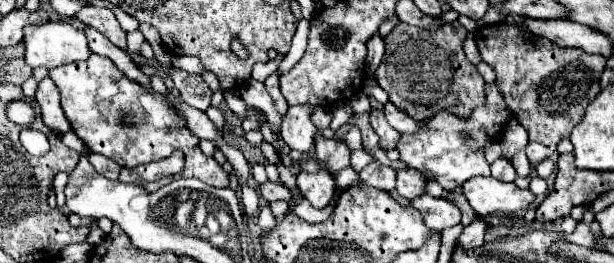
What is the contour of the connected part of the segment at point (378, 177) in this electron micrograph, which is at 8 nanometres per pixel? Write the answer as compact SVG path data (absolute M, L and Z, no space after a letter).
M373 158L371 164L367 164L361 172L359 172L359 180L365 184L371 184L375 188L387 190L391 192L395 188L395 178L397 178L397 170L393 166L381 164L379 160Z

